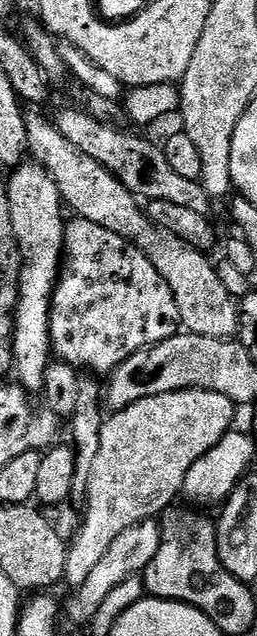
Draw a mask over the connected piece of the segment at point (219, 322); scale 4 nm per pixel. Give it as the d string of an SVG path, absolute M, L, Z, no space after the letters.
M31 109L25 114L28 154L55 181L62 202L68 208L70 206L78 218L103 225L103 229L111 229L111 233L134 243L149 258L151 265L159 269L159 277L167 281L179 309L180 326L188 334L233 339L241 323L239 303L231 293L227 293L223 281L219 281L217 267L209 260L210 256L175 237L175 233L167 233L155 226L138 197L127 190L117 176L71 143L56 124L48 122L37 111L40 110Z

